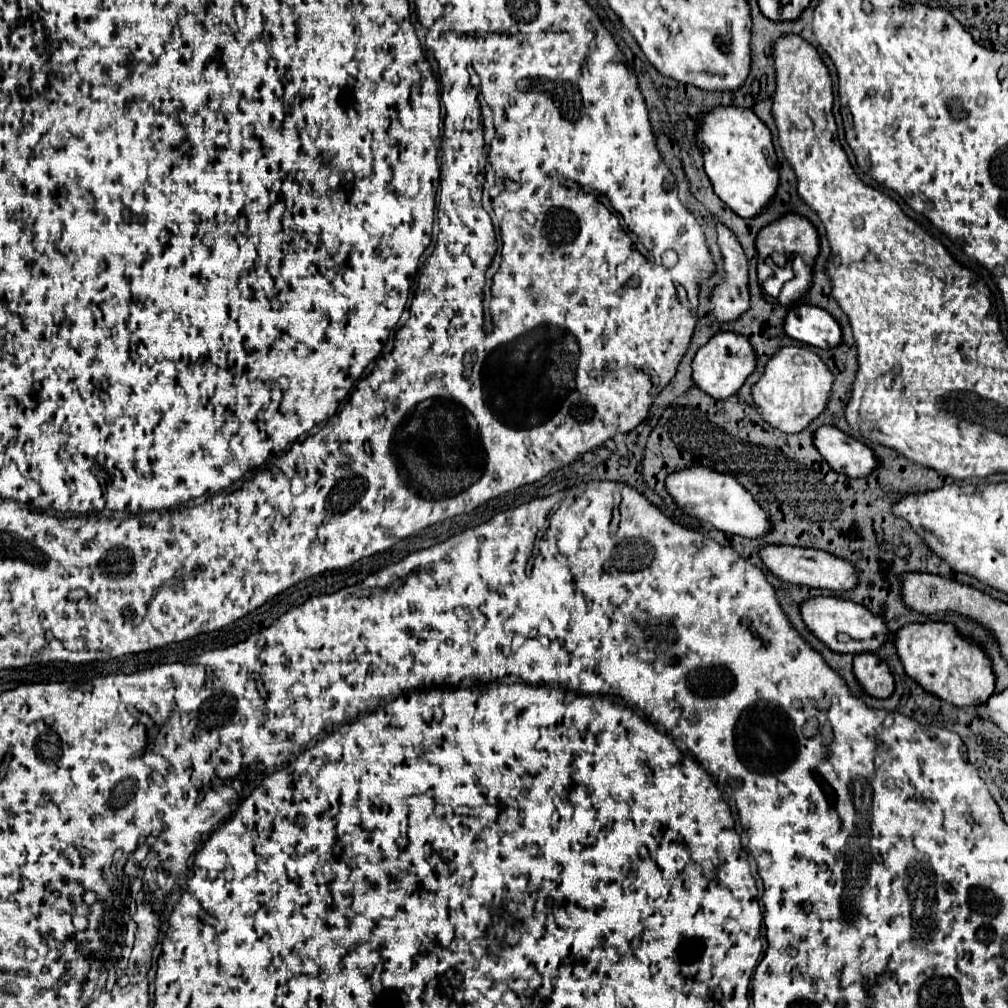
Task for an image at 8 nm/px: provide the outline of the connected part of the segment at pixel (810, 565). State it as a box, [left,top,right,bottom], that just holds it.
[759,546,857,590]

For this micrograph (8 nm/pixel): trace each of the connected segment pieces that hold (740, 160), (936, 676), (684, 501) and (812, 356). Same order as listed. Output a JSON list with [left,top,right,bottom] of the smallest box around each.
[[697,106,779,218],[895,622,995,706],[665,466,769,538],[751,346,833,434]]

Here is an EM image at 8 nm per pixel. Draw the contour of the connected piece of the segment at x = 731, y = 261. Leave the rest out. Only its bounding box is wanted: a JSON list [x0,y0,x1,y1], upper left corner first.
[711,220,749,322]

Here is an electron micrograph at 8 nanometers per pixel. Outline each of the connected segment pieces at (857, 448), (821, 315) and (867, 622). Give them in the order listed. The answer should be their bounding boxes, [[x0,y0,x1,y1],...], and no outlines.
[[813,426,877,478],[783,304,841,348],[799,596,889,654]]

